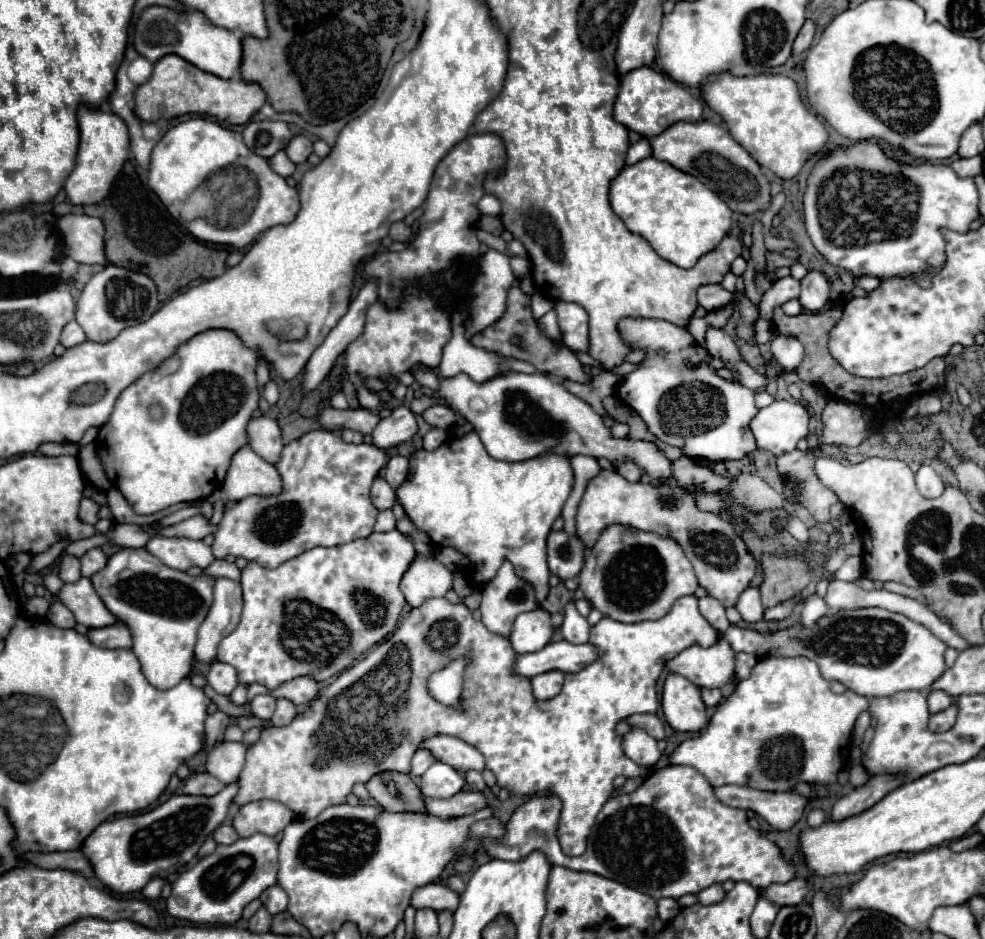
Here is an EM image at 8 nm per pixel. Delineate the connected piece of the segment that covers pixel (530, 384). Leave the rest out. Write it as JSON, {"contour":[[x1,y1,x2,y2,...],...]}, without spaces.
{"contour":[[513,372,483,384,465,378,465,374,457,374,457,378,441,382,439,396,473,424,487,454,495,460,523,462,545,454,559,454,565,458,583,454,597,460,607,458,613,466,633,462,653,480,665,482,673,478,671,460,657,444,647,440,615,438,603,418,587,402,573,396,561,382,555,382,545,374]]}

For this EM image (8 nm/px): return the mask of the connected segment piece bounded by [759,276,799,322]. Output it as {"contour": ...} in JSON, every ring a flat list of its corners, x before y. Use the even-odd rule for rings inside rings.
{"contour":[[777,278,771,288,763,294,761,298,761,304,759,304,759,310,761,310,761,318,771,322,773,318,773,310,781,304,785,304,787,300,791,298,797,298,799,294,799,280,795,278]]}

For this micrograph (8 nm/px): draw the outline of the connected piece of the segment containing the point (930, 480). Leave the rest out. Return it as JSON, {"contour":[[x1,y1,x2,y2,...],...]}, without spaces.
{"contour":[[921,466,919,472,915,474,915,482,917,482,921,496,925,496,925,498,939,498,945,490,941,478,935,474,935,470,931,466]]}

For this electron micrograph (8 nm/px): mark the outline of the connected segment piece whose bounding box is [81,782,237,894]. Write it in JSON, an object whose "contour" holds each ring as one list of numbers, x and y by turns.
{"contour":[[235,782,227,784,215,796,173,794,167,802,149,812,103,822,83,842,81,850,93,858,93,870,109,890,119,894,141,890,151,878,163,876,163,872,171,872,187,864,199,852,205,838,225,820,235,794]]}

